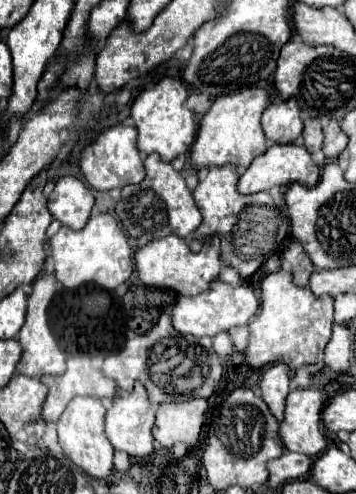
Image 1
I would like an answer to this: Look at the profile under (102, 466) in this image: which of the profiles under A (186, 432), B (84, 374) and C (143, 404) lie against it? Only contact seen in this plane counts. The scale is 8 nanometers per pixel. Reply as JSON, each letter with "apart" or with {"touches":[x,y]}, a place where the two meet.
{"A":"apart","B":{"touches":[76,396]},"C":{"touches":[110,443]}}

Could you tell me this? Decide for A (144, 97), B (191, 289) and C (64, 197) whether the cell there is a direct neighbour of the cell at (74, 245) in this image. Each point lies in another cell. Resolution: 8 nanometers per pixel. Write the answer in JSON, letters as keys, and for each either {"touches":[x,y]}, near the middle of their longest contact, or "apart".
{"A":"apart","B":{"touches":[133,261]},"C":{"touches":[76,230]}}

